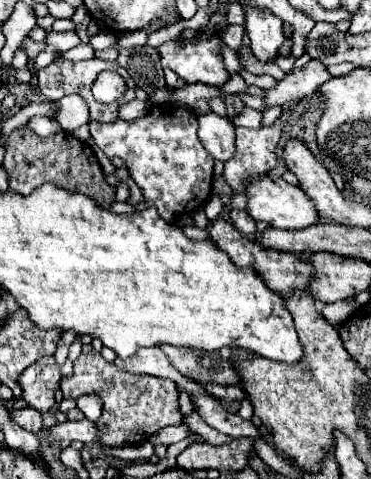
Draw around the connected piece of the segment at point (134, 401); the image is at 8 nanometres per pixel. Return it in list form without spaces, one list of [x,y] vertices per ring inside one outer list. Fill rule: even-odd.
[[[98,351],[82,353],[74,365],[74,375],[60,383],[65,399],[76,400],[80,395],[98,395],[104,401],[96,429],[100,431],[100,443],[108,447],[128,447],[140,443],[142,437],[152,437],[166,425],[180,425],[182,415],[178,407],[178,391],[174,381],[152,375],[134,375],[108,363]]]

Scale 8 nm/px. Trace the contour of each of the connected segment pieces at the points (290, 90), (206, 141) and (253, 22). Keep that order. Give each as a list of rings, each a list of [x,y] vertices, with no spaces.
[[[310,59],[304,67],[292,69],[284,79],[276,81],[272,89],[264,89],[264,105],[266,107],[292,107],[302,97],[314,93],[324,81],[328,81],[330,75],[320,61]]]
[[[212,111],[198,115],[198,135],[208,153],[218,161],[228,161],[228,157],[232,157],[232,153],[236,151],[232,123]]]
[[[244,7],[246,25],[244,29],[250,35],[250,47],[260,61],[272,61],[278,57],[278,49],[284,43],[282,19],[272,11],[260,7]]]

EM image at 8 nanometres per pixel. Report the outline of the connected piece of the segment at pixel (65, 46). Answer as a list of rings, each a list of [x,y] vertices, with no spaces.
[[[50,31],[46,35],[46,49],[40,51],[40,55],[36,57],[36,69],[48,67],[58,57],[58,53],[66,52],[79,44],[81,44],[81,40],[74,31]]]

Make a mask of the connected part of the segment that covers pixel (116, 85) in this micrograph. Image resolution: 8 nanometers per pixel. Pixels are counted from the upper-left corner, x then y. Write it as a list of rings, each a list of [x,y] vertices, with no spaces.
[[[104,71],[92,85],[92,93],[98,101],[116,101],[124,95],[124,79],[118,73]]]

